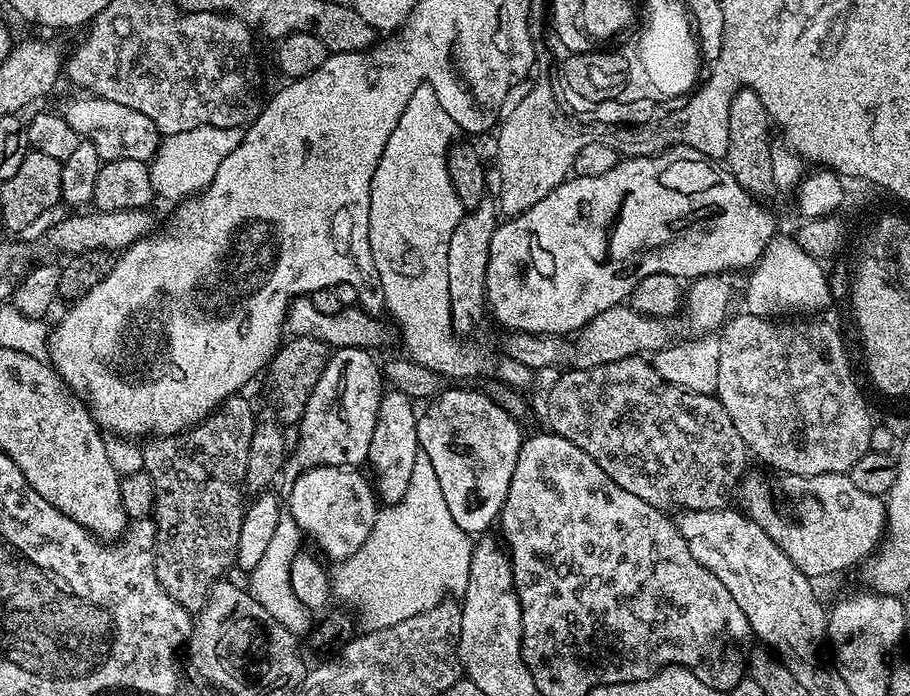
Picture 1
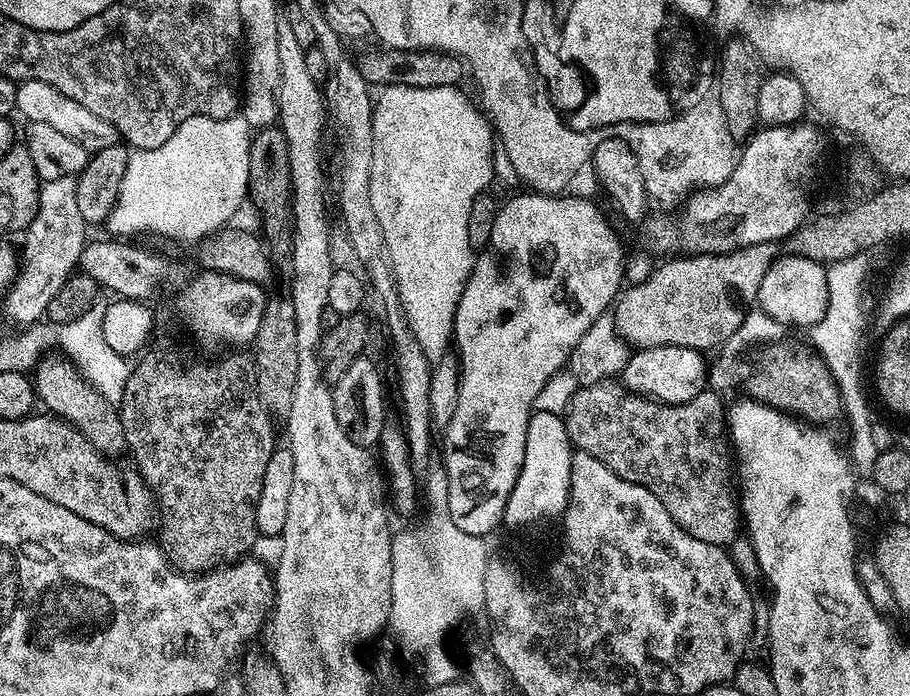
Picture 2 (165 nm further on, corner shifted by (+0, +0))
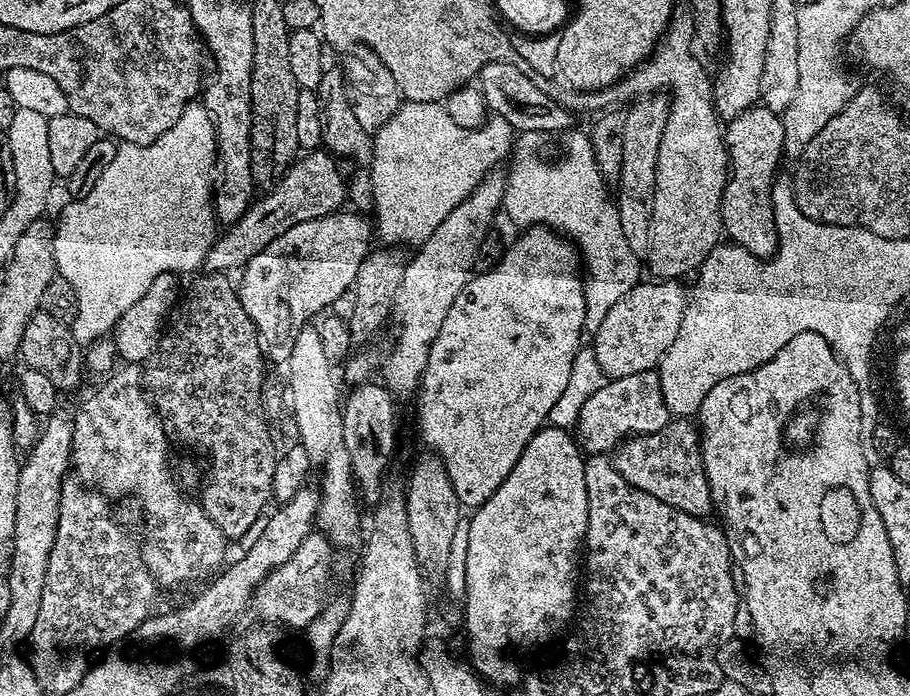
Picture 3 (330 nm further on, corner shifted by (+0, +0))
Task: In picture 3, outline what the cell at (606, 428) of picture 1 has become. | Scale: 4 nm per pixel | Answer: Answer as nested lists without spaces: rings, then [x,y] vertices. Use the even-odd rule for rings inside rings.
[[[672,418],[662,430],[645,436],[630,436],[614,449],[610,459],[614,470],[618,470],[630,486],[654,494],[658,502],[666,502],[666,506],[674,506],[674,510],[701,518],[713,511],[712,491],[702,462],[700,434],[691,419]]]

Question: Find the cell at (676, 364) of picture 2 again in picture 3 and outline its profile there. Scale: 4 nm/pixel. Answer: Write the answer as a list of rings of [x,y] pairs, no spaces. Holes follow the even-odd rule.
[[[653,370],[609,379],[586,400],[574,428],[578,433],[578,443],[585,453],[608,454],[630,436],[645,436],[662,430],[669,419],[660,374]]]

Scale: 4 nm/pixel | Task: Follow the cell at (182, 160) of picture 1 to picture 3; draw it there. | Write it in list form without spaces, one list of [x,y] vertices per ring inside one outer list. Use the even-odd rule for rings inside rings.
[[[193,102],[182,110],[178,122],[166,130],[155,140],[153,144],[126,144],[121,143],[114,154],[114,162],[106,166],[106,174],[98,178],[94,190],[84,193],[83,196],[73,199],[73,204],[68,204],[64,208],[64,213],[60,216],[60,221],[55,221],[55,236],[52,242],[53,260],[56,263],[56,271],[70,286],[74,286],[74,294],[78,298],[78,314],[74,321],[74,330],[81,343],[89,344],[101,339],[100,335],[100,316],[104,316],[104,324],[111,324],[114,328],[120,317],[134,302],[138,302],[146,290],[150,289],[154,278],[167,272],[182,274],[182,272],[195,273],[201,267],[208,253],[208,248],[214,239],[212,224],[214,225],[214,169],[217,167],[216,159],[216,128],[212,124],[211,114],[204,109],[203,103]]]

